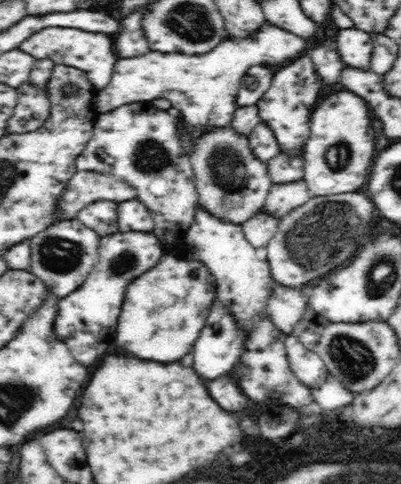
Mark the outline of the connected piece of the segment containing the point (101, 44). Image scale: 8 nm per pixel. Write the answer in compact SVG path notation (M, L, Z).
M49 27L35 32L24 40L18 48L23 52L31 54L37 60L51 58L55 60L57 56L61 56L59 60L65 58L67 66L79 68L87 72L89 82L94 88L103 89L111 82L113 77L113 68L115 66L115 56L113 56L112 38L108 34L99 34L99 32L81 32L77 28L61 28Z

